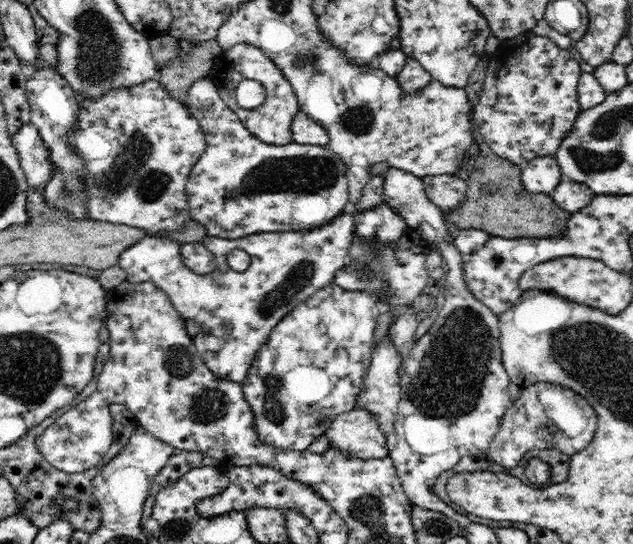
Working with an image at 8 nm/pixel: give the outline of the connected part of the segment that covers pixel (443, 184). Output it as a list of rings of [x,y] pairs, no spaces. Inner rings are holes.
[[[436,174],[432,176],[422,176],[424,191],[428,199],[438,207],[444,214],[445,210],[456,206],[457,201],[464,196],[467,183],[464,183],[458,174]]]

